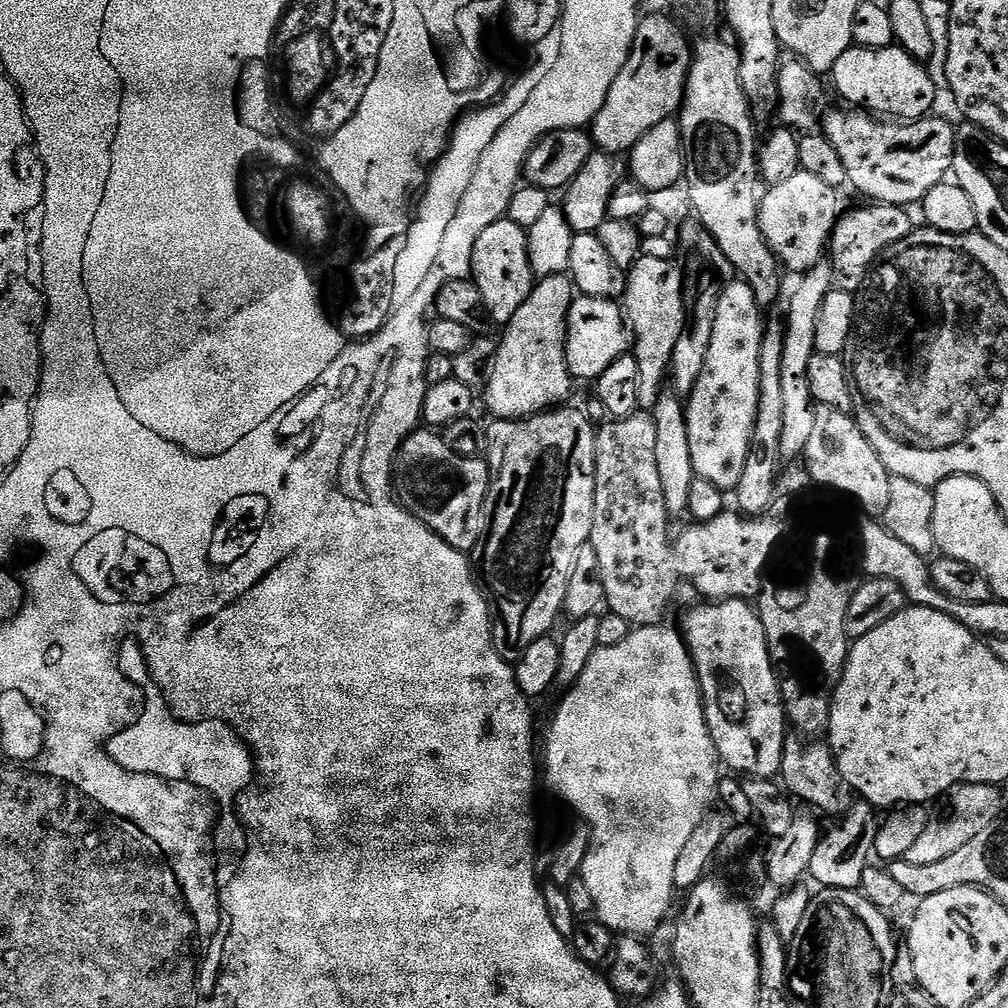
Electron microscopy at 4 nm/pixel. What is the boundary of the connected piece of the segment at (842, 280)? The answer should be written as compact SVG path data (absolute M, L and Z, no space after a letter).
M889 204L880 211L884 212L867 212L864 208L856 208L853 212L845 211L836 221L830 237L830 263L835 287L843 292L859 293L870 269L881 259L882 254L913 231L914 224L908 221L908 216L904 213L907 211L901 205Z

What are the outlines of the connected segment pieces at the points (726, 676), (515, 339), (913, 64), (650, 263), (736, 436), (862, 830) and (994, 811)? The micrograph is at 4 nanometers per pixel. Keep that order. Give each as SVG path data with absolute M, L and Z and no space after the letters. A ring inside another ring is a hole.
M747 600L700 602L697 608L685 614L682 635L696 668L704 699L704 717L717 757L723 763L725 760L734 771L741 772L744 778L771 780L779 777L786 739L784 698L780 694L780 681L776 679L776 670L768 653L766 630L760 621L759 611Z
M567 275L546 276L537 279L532 285L530 298L518 306L518 314L503 325L504 337L499 337L495 359L490 364L486 376L488 408L497 420L522 420L563 405L572 392L574 377L568 372L564 357L568 339L568 311L574 299L574 285Z
M899 46L874 50L851 47L834 62L830 79L836 83L840 96L849 100L849 105L884 118L899 118L915 122L927 117L936 100L936 84L921 61L914 59ZM881 112L881 113L880 113Z
M641 255L626 276L622 307L626 313L626 323L634 341L634 355L638 362L638 405L644 410L651 410L658 402L661 392L665 391L664 379L669 379L672 355L690 320L686 300L684 304L686 272L676 263L675 259Z
M718 318L714 322L714 334L710 338L710 354L706 354L706 366L702 368L698 382L686 400L690 458L694 462L694 470L699 479L714 482L714 486L721 490L735 490L738 482L742 482L742 470L746 466L752 435L756 429L759 406L759 358L756 351L764 331L763 323L756 324L753 328L743 328L740 324L724 328L724 320Z
M856 802L844 813L837 824L840 824L837 828L832 828L829 832L827 829L821 835L818 850L814 850L814 858L810 862L810 876L811 879L814 878L820 883L821 889L851 888L856 890L859 889L862 874L869 868L874 856L878 812L867 802Z
M960 784L953 788L931 809L926 830L922 830L918 842L910 846L906 858L918 866L927 866L930 862L942 862L942 858L954 854L954 850L962 850L966 842L974 842L976 835L982 834L982 830L1005 811L1004 796L1000 792L1003 791L994 784Z

